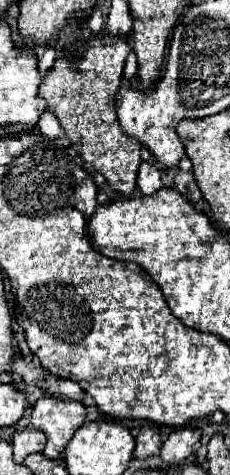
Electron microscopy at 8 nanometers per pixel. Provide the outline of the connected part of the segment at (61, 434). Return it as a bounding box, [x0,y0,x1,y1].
[31,397,85,459]

